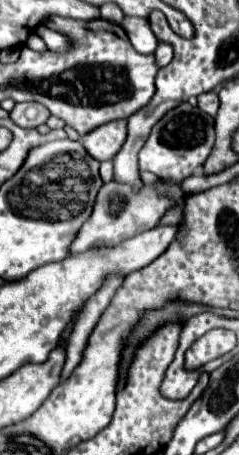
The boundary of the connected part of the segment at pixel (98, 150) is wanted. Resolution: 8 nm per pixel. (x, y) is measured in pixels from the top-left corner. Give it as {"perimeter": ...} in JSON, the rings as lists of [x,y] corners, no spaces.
{"perimeter":[[[112,120],[82,136],[82,144],[96,160],[112,160],[126,140],[126,120]]]}

